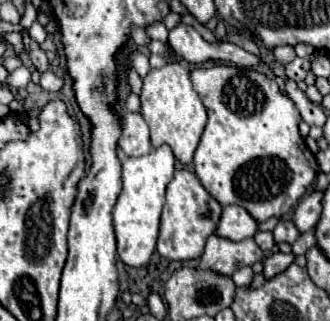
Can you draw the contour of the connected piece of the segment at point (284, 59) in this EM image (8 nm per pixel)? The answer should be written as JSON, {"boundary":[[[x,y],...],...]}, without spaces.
{"boundary":[[[290,45],[277,46],[273,50],[273,55],[275,57],[275,60],[284,66],[290,63],[296,57],[294,47]]]}

